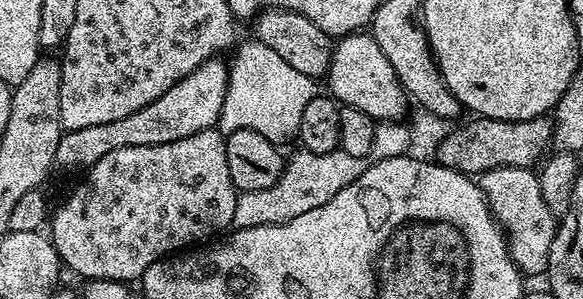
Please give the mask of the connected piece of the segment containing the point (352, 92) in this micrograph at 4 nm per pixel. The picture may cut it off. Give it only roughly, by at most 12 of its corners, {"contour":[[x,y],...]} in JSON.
{"contour":[[370,32],[334,42],[330,96],[377,123],[409,106]]}

